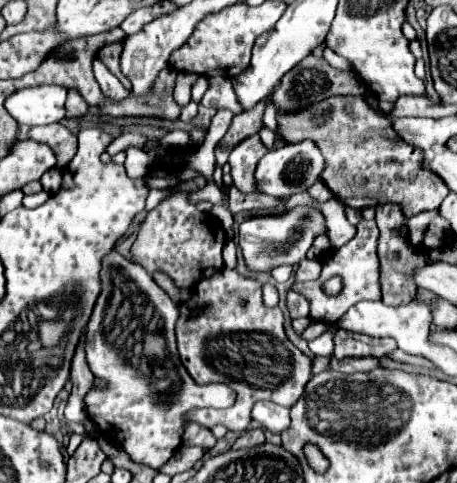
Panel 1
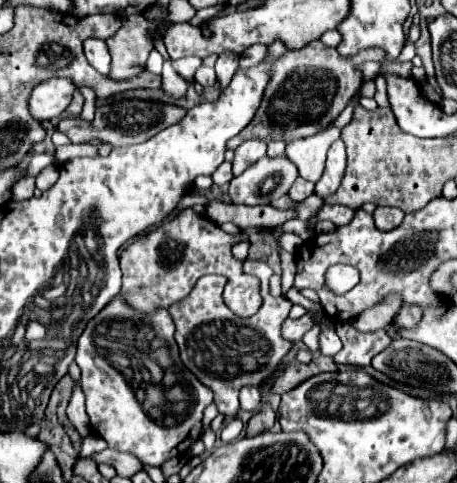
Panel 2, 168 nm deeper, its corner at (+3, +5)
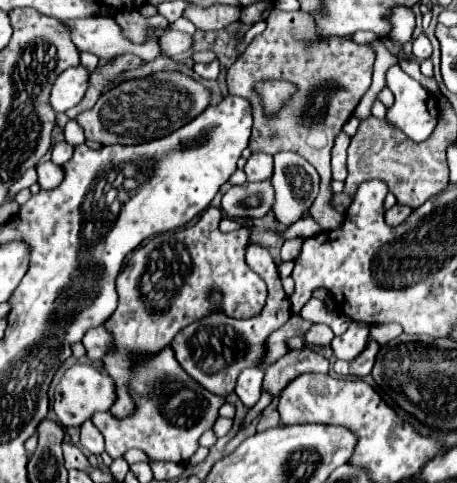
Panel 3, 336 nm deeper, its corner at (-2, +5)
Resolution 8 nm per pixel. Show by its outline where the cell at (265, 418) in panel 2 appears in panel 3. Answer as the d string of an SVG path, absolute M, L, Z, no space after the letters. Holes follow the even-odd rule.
M304 346L300 350L288 350L278 362L266 368L264 372L264 388L272 392L272 396L278 396L280 390L294 380L298 374L304 372L328 372L328 360L314 352L310 346Z

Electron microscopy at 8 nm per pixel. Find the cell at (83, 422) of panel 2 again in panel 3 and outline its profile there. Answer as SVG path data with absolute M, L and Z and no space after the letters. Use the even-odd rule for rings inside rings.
M88 420L82 424L82 432L80 432L80 444L92 452L94 456L100 456L104 452L104 438L102 434L96 430L96 426Z

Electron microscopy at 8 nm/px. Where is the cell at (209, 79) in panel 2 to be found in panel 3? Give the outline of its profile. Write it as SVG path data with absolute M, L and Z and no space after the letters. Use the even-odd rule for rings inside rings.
M210 62L210 64L194 64L194 72L196 72L200 78L216 80L218 74L220 74L220 64L218 64L218 62Z

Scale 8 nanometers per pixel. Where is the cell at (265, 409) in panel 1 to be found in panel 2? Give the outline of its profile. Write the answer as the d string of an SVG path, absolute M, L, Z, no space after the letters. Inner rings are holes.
M253 386L241 388L239 400L241 400L241 408L247 412L257 412L261 408L261 392Z

